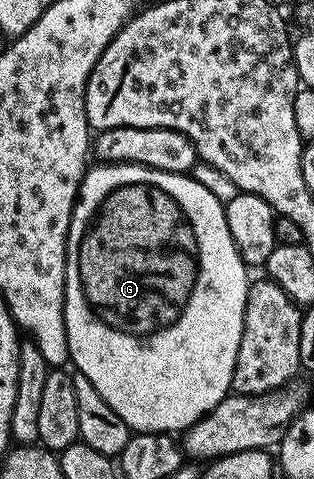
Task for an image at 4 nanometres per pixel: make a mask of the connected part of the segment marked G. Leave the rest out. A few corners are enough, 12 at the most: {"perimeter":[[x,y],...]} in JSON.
{"perimeter":[[102,162],[69,357],[130,432],[230,394],[250,268],[192,174]]}

